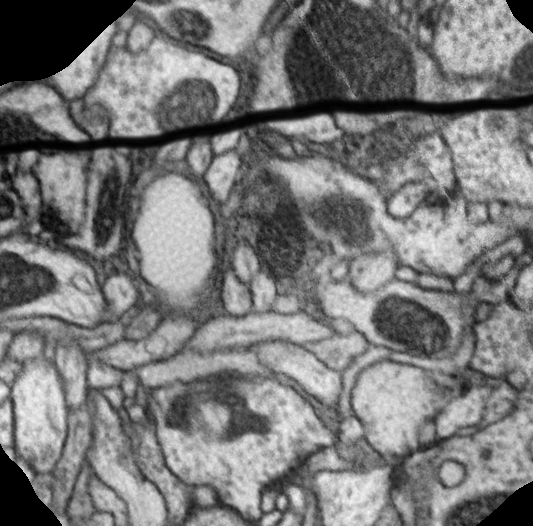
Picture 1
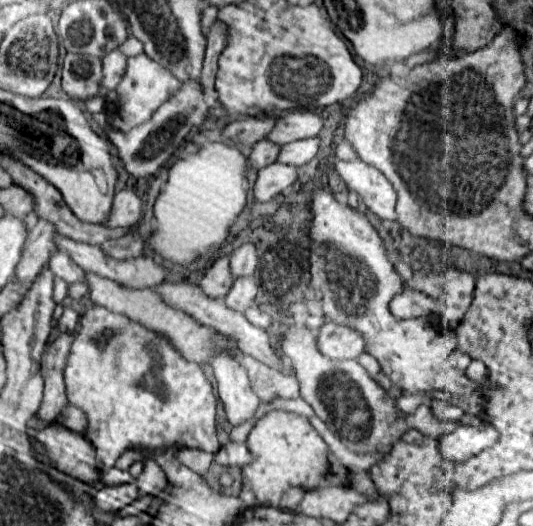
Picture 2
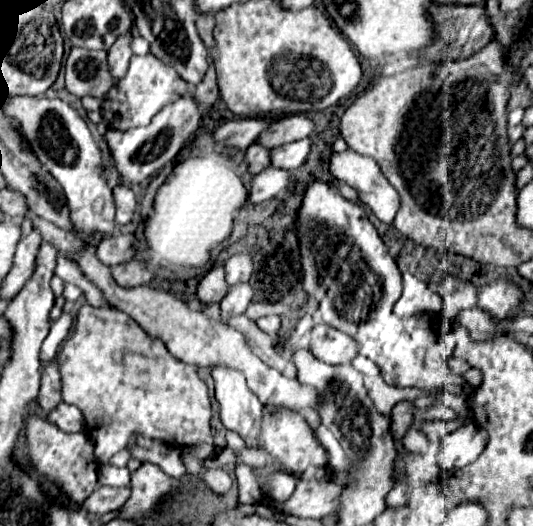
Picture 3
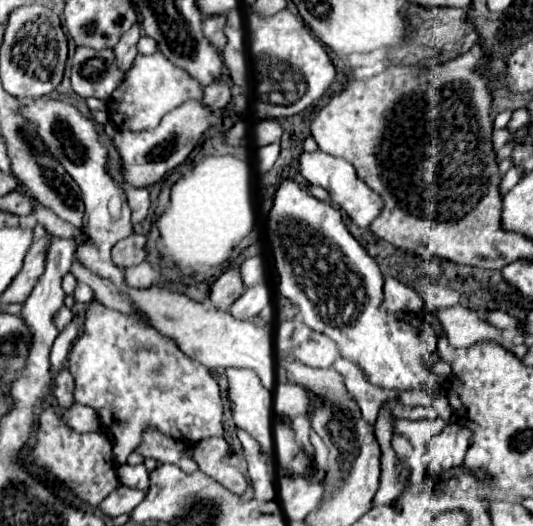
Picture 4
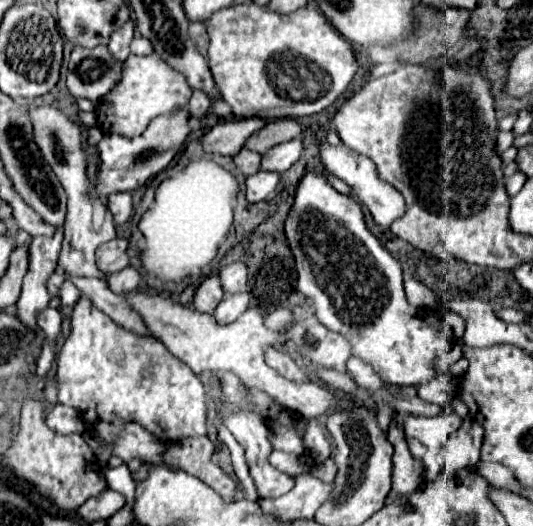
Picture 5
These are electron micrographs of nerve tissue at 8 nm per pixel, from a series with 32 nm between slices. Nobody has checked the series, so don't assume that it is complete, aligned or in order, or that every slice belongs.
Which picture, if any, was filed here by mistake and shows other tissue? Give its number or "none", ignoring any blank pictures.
none

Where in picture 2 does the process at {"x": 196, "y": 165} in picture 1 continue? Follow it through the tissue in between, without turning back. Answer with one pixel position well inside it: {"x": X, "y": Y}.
{"x": 265, "y": 153}

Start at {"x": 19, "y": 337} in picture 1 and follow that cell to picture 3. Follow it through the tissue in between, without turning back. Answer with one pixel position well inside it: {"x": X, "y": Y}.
{"x": 9, "y": 202}

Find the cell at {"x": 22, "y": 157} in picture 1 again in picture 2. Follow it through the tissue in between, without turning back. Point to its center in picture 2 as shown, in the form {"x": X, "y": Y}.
{"x": 132, "y": 47}

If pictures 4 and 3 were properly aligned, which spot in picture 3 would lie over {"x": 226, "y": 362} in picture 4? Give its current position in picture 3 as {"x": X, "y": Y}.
{"x": 212, "y": 363}

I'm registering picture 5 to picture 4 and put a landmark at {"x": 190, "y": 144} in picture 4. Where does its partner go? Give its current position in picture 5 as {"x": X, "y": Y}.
{"x": 176, "y": 146}

